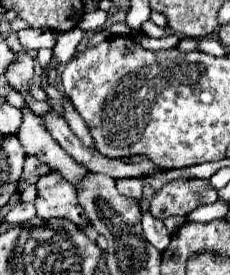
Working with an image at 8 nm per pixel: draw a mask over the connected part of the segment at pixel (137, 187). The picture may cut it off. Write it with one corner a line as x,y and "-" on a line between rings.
119,178
115,180
117,190
123,196
135,196
135,198
143,198
143,182
141,178

